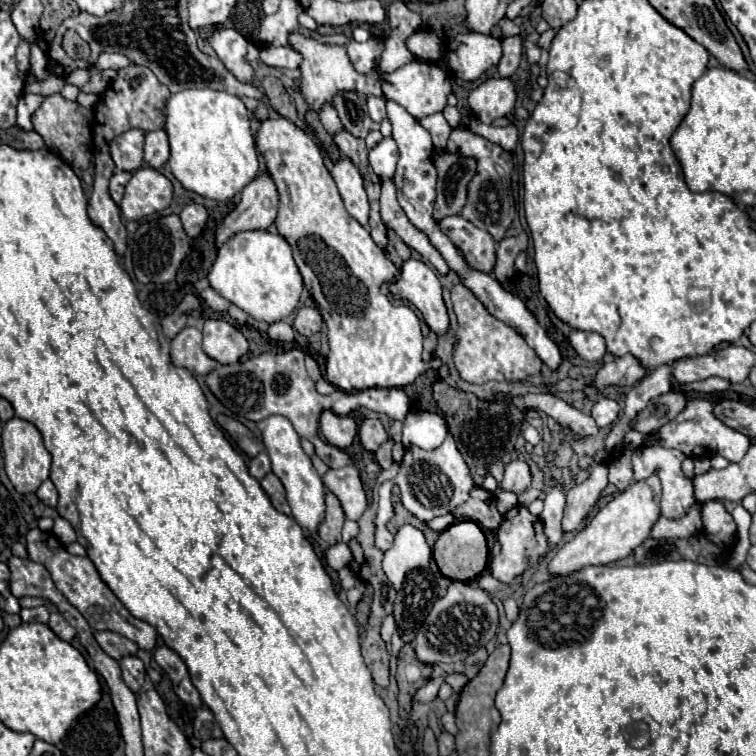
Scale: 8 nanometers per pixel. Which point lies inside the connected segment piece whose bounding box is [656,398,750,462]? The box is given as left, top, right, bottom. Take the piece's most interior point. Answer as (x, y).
(695, 431)

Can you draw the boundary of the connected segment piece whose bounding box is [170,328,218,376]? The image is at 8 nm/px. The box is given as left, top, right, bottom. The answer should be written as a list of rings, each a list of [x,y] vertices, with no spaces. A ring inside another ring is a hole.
[[[184,328],[170,344],[172,362],[176,366],[186,366],[192,374],[208,374],[218,362],[208,358],[202,350],[202,332],[198,328]]]

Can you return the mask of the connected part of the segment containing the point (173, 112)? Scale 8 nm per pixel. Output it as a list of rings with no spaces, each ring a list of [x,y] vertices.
[[[182,90],[164,104],[164,130],[170,140],[170,170],[184,188],[212,198],[230,200],[260,170],[250,130],[250,112],[238,96],[220,90]]]

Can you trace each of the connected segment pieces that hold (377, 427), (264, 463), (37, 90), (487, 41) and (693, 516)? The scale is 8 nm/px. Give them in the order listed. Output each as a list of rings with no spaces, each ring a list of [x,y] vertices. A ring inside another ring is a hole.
[[[376,418],[364,420],[360,430],[358,430],[358,436],[360,436],[360,444],[368,452],[376,452],[378,446],[388,440],[388,432],[384,430],[384,426]]]
[[[260,452],[258,456],[254,456],[248,464],[250,468],[250,474],[256,478],[256,480],[262,480],[268,472],[270,472],[270,458],[266,452]]]
[[[50,74],[48,80],[44,82],[28,82],[26,86],[26,92],[34,92],[34,94],[42,94],[42,96],[50,96],[50,94],[56,94],[60,92],[64,86],[64,80],[56,74]]]
[[[464,32],[448,42],[446,58],[454,76],[472,82],[478,80],[490,66],[498,66],[502,56],[502,42],[484,36]]]
[[[692,504],[692,510],[684,514],[684,518],[660,518],[652,528],[652,538],[688,538],[702,530],[700,518],[700,504]]]

